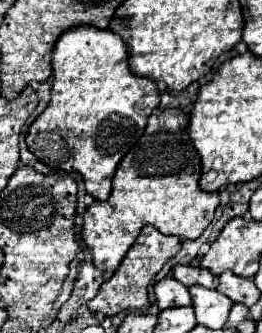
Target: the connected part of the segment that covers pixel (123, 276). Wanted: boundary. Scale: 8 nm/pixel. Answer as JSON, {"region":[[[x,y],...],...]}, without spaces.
{"region":[[[147,225],[141,229],[137,241],[133,243],[133,247],[127,251],[125,259],[121,261],[119,269],[113,273],[113,277],[109,281],[105,281],[99,289],[99,293],[87,303],[87,307],[93,313],[103,313],[105,317],[113,317],[121,311],[127,309],[137,309],[137,311],[147,311],[149,309],[149,293],[147,287],[151,283],[151,279],[161,271],[161,267],[181,249],[181,239],[179,237],[167,237],[163,233],[159,233],[155,227]]]}

